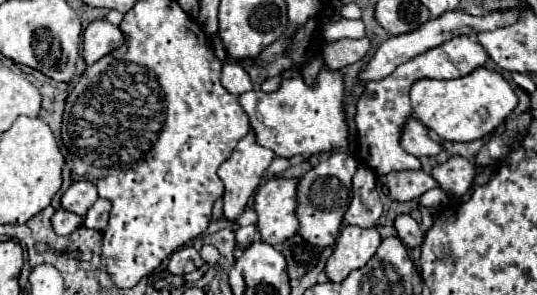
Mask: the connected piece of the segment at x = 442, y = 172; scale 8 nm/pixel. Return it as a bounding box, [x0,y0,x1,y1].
[432,155,482,195]

